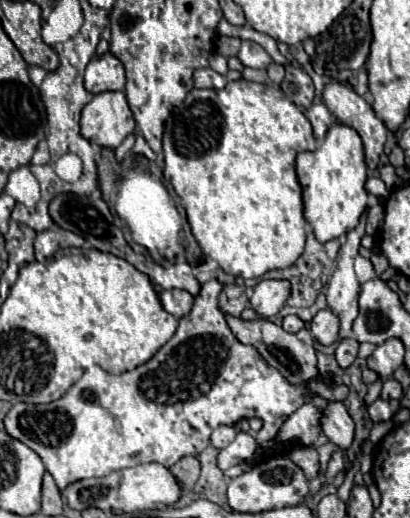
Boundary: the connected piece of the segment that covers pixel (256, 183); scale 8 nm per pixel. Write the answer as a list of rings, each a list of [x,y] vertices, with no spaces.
[[[244,78],[236,80],[236,82],[228,82],[227,86],[221,90],[190,90],[186,100],[182,102],[182,106],[174,108],[170,118],[166,120],[166,132],[164,132],[164,178],[170,178],[170,184],[174,186],[176,194],[182,200],[182,206],[186,210],[188,216],[188,224],[192,228],[192,234],[200,246],[200,250],[210,256],[214,262],[218,262],[218,266],[232,276],[242,276],[242,278],[260,278],[262,274],[276,270],[276,268],[288,268],[292,266],[298,256],[304,252],[304,242],[306,242],[306,220],[304,220],[304,202],[302,202],[302,186],[296,178],[296,170],[294,170],[294,160],[298,152],[306,152],[306,150],[314,150],[316,142],[312,136],[312,126],[308,122],[308,118],[304,116],[304,112],[284,96],[284,92],[280,90],[280,86],[274,84],[258,84],[258,82],[248,82]]]

